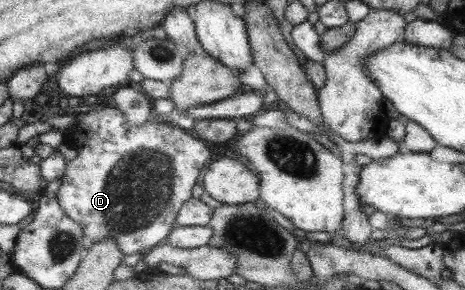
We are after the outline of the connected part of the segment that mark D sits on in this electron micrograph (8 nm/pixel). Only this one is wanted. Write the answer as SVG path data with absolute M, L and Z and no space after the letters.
M110 106L84 114L73 111L70 115L73 127L63 132L62 140L72 144L77 156L67 162L55 193L66 217L82 226L86 246L110 237L124 256L158 244L172 229L176 212L190 198L192 186L200 181L202 166L210 160L208 148L196 136L192 138L184 129L172 128L172 124L154 124L153 119L132 126L116 108Z

